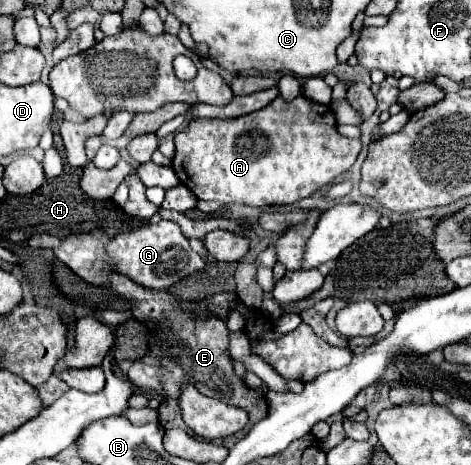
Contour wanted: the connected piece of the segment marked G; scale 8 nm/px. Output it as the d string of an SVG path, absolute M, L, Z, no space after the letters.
M161 220L159 224L149 224L127 234L119 234L109 242L107 252L117 262L119 274L129 276L133 282L155 290L165 290L193 270L205 266L203 258L191 250L189 240L183 236L179 224L171 220Z

